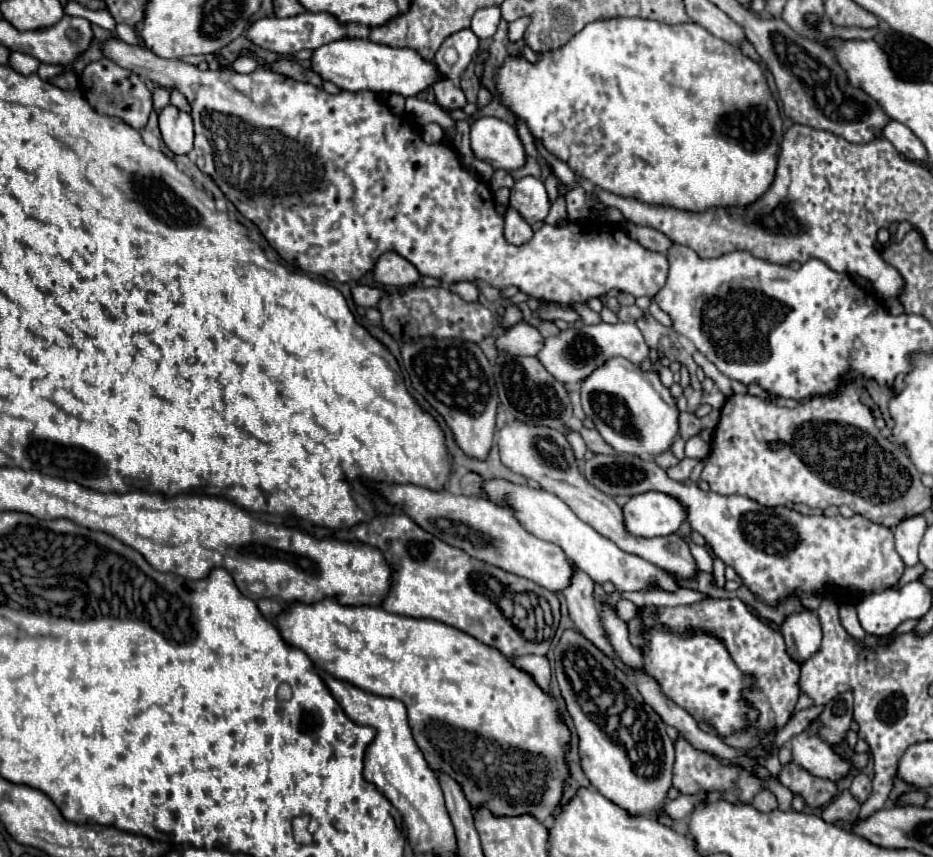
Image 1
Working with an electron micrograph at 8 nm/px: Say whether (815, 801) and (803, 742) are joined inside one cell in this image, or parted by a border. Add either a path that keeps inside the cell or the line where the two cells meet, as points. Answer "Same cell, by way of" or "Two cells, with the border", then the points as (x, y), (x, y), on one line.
Two cells, with the border (791, 762), (802, 767), (802, 769), (814, 775), (814, 777), (821, 777), (822, 779), (829, 779), (835, 782)

